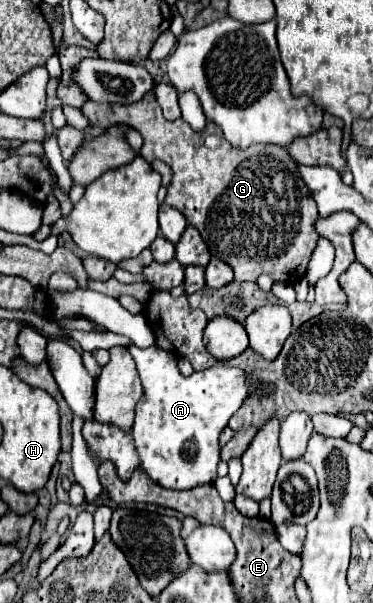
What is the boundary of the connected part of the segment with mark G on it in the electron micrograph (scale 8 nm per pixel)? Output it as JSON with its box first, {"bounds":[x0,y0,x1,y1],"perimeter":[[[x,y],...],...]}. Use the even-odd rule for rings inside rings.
{"bounds":[81,90,319,284],"perimeter":[[[149,90],[137,104],[97,104],[93,100],[87,100],[81,106],[81,112],[87,116],[91,126],[109,128],[113,124],[127,124],[135,128],[143,136],[143,158],[147,162],[159,158],[173,168],[173,182],[167,188],[165,202],[177,208],[187,218],[187,222],[201,232],[205,244],[209,246],[209,252],[233,268],[237,282],[255,282],[261,274],[269,274],[273,280],[293,284],[305,276],[309,256],[319,238],[315,230],[319,214],[309,188],[297,172],[295,160],[287,154],[285,148],[253,144],[247,150],[241,150],[237,146],[231,146],[225,140],[221,128],[217,128],[213,122],[207,122],[203,132],[195,132],[182,117],[173,122],[165,120],[161,106],[153,96],[153,90]]]}

